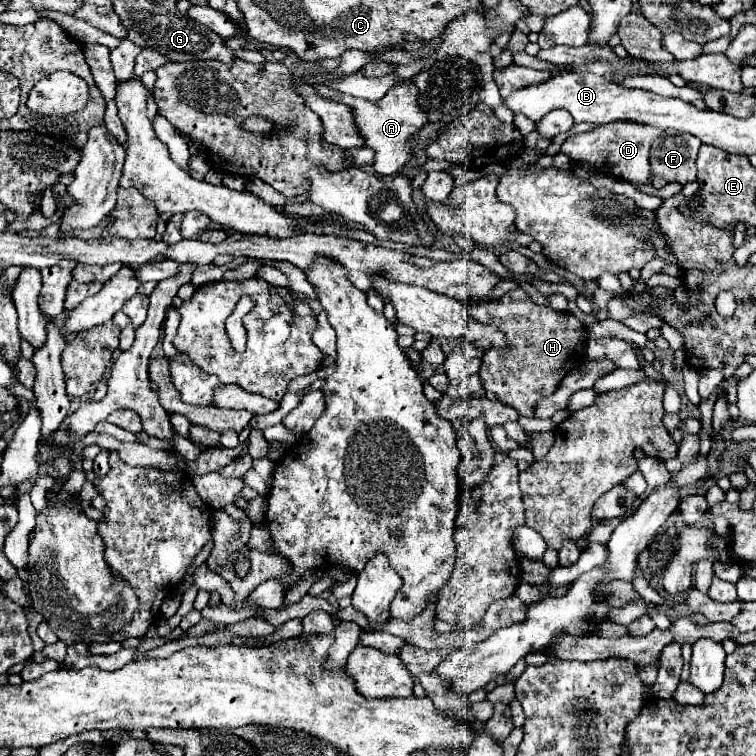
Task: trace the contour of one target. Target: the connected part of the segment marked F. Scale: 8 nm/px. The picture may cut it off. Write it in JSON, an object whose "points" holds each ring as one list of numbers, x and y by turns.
{"points":[[662,132,656,138,656,144,652,144,652,172,656,172,656,180,652,180,652,184,656,188,662,188,668,182,688,184,696,180,696,156,700,144,702,144,700,140,684,132]]}

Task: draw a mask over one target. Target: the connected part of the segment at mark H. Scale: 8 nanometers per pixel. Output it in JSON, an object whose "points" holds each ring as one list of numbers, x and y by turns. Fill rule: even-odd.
{"points":[[520,288,494,300,481,300,474,296,465,304,469,316,498,328,508,340,508,356,498,354,496,348,486,350,482,356,480,380,484,390,492,390,500,402,512,406,520,416,532,416,536,400,550,396,562,378,584,362,588,340,586,328,570,312,556,312,540,306]]}

